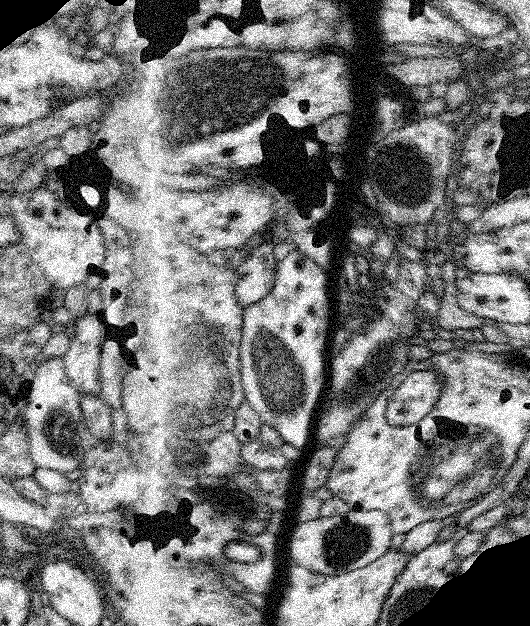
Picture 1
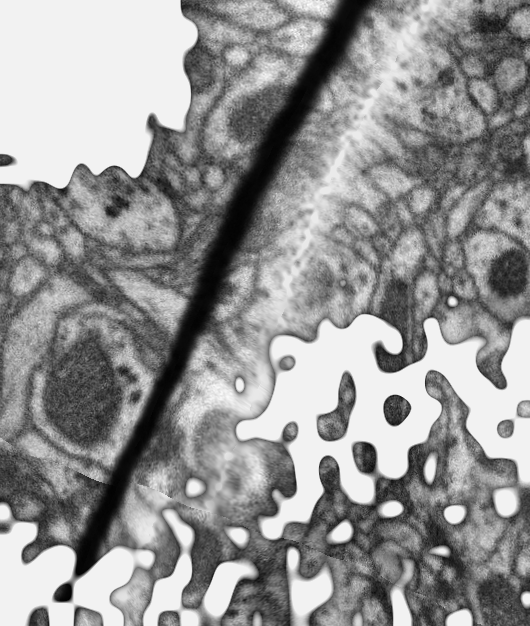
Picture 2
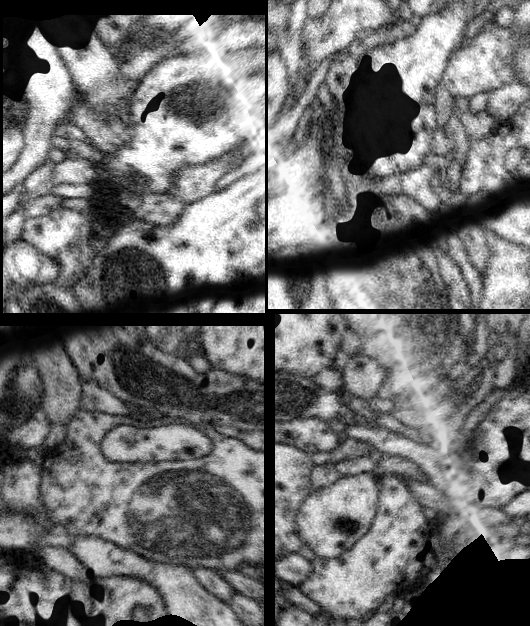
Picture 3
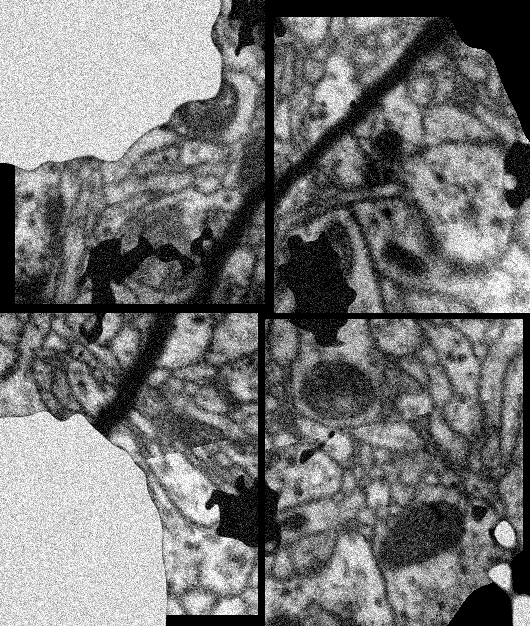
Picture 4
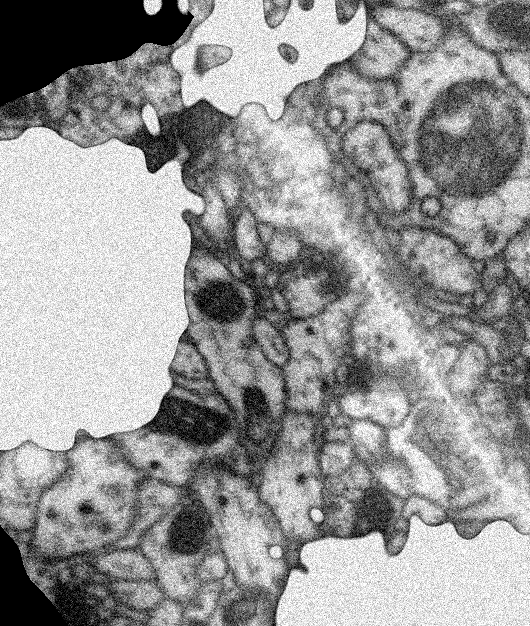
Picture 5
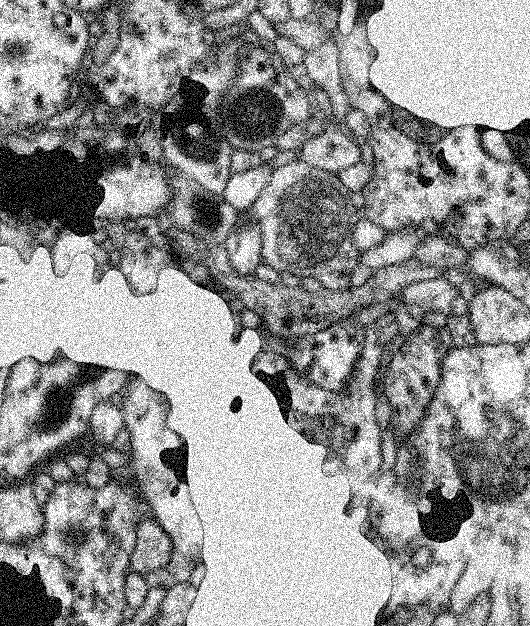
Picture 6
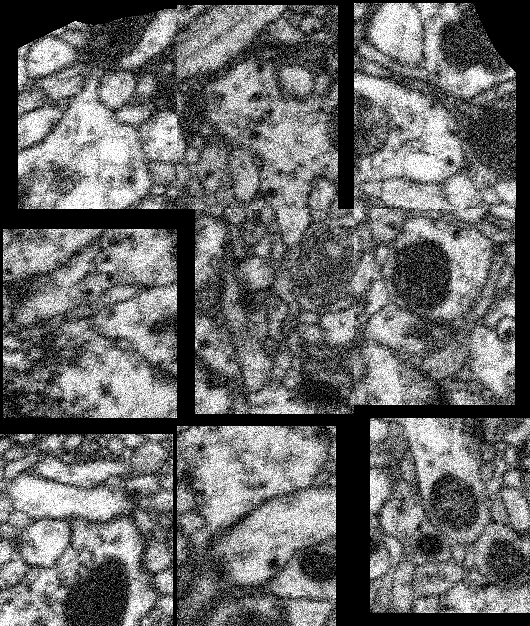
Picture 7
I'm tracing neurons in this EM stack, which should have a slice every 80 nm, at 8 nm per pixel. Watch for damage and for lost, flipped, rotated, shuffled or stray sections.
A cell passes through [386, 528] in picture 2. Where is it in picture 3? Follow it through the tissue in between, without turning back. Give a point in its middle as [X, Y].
[62, 393]

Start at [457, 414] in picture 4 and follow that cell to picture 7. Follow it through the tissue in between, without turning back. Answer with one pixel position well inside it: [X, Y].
[42, 543]

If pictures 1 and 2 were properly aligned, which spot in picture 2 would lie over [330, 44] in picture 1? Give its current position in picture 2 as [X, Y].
[72, 478]

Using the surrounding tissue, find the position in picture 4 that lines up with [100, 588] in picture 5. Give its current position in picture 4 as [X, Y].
[459, 92]

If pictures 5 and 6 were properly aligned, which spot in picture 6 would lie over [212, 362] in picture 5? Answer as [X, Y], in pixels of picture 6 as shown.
[128, 422]

